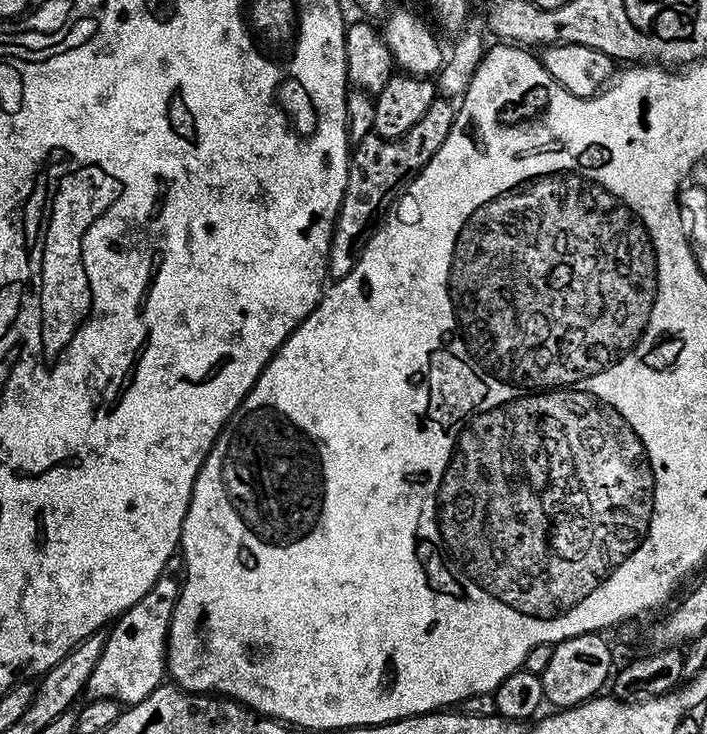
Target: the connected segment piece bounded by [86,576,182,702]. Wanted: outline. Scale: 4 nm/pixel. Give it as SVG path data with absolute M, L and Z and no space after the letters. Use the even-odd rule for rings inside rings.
M168 576L161 577L147 594L144 595L139 602L129 608L123 616L111 627L112 631L107 634L104 641L104 653L101 654L101 660L97 664L97 668L93 670L92 677L88 680L86 692L92 700L110 700L116 698L125 686L130 686L130 691L134 694L134 700L141 698L145 700L150 694L157 691L163 685L164 676L166 678L168 672L168 658L166 655L166 641L171 633L172 620L176 613L176 607L179 604L181 587L179 583L172 582Z

